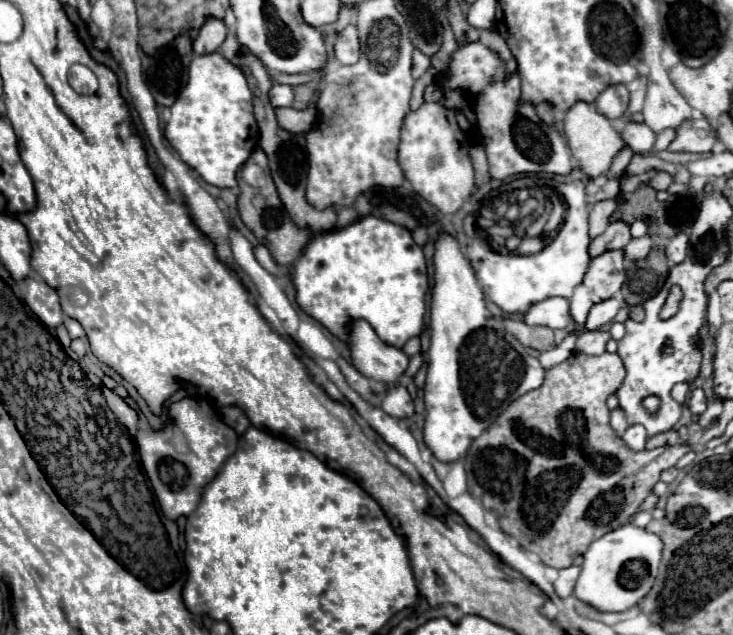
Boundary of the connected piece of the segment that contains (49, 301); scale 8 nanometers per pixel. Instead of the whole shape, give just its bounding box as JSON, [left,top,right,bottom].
[26,277,64,329]

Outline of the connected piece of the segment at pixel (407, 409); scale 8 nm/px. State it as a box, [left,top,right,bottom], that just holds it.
[382,385,414,419]

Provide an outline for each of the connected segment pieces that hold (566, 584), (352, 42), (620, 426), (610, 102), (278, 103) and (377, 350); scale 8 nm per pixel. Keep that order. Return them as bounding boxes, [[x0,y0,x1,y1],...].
[[554,565,580,599],[334,25,360,65],[610,409,628,435],[596,85,628,121],[270,85,294,107],[350,321,408,383]]

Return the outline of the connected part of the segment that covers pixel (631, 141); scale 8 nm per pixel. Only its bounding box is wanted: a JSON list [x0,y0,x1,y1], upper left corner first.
[620,121,656,153]

